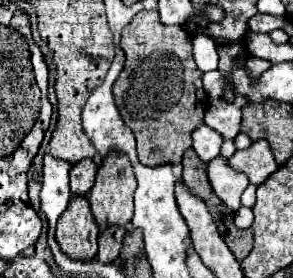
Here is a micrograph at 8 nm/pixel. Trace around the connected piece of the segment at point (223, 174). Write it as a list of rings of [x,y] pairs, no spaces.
[[[218,156],[212,162],[208,162],[208,178],[210,178],[210,184],[216,192],[216,196],[230,210],[238,210],[240,208],[240,196],[248,186],[246,176],[228,168],[228,160]]]

